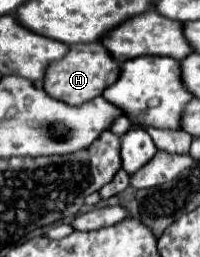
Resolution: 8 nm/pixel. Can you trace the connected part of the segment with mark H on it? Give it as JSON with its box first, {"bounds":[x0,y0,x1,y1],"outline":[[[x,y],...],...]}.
{"bounds":[44,43,120,105],"outline":[[[78,43],[78,45],[70,45],[70,53],[64,59],[54,61],[46,69],[44,91],[50,97],[64,101],[68,105],[82,105],[102,95],[104,89],[110,87],[118,77],[120,77],[120,63],[108,53],[108,49],[102,47],[102,43],[88,43],[88,45]]]}

